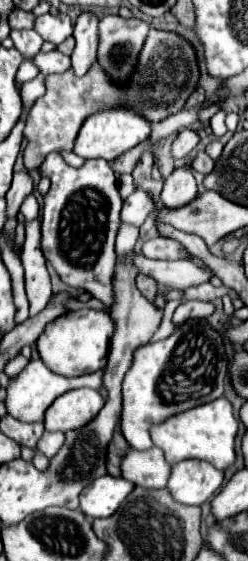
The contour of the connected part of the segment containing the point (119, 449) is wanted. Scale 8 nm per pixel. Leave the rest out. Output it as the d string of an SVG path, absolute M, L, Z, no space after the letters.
M119 432L119 436L115 436L115 440L111 440L111 448L107 450L107 464L109 464L107 470L111 476L115 476L115 478L121 476L121 460L125 458L127 450L129 450L129 444L123 438L123 434Z

